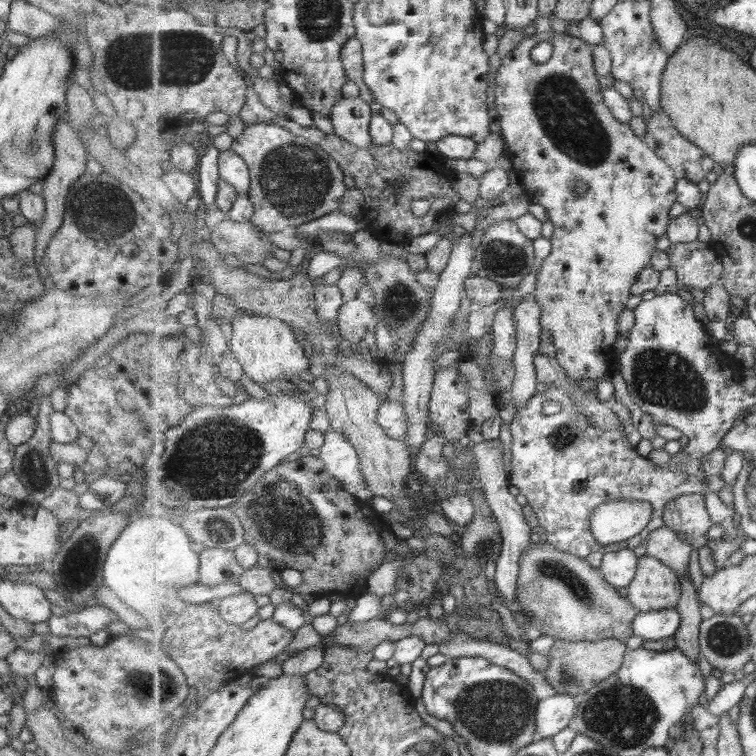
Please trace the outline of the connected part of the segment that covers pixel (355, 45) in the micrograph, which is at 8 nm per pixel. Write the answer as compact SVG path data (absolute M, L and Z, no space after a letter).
M356 36L350 38L342 48L342 61L346 68L346 75L359 88L360 97L368 103L376 100L374 93L364 80L364 48L362 41Z

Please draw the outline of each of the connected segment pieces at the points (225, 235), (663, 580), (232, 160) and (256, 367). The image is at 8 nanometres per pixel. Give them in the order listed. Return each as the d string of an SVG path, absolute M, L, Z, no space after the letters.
M226 218L210 230L211 244L221 254L234 254L242 264L263 264L273 257L275 247L253 224L239 223Z
M644 554L627 597L640 612L676 609L682 599L682 582L662 560Z
M232 148L222 149L220 157L220 175L227 183L233 185L238 194L250 194L250 168L245 159Z
M244 312L241 318L236 318L232 323L232 338L230 348L235 352L235 357L243 365L245 375L251 378L259 386L267 384L271 380L292 380L299 382L299 374L309 370L310 358L305 356L303 346L297 342L297 334L291 325L283 319L256 315L251 312Z

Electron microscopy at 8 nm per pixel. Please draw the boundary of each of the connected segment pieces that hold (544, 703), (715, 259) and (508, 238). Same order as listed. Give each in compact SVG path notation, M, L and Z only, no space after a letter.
M555 694L540 700L537 707L537 739L552 738L568 728L576 714L576 696Z
M683 242L671 244L666 250L671 262L671 271L679 278L680 285L691 286L701 291L722 280L723 262L708 242Z
M501 220L485 232L476 249L476 260L480 263L481 273L504 290L517 288L525 276L538 269L534 241L521 232L516 221L511 220Z

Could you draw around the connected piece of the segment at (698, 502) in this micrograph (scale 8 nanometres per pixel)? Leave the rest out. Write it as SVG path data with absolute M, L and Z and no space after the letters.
M684 494L670 500L664 508L663 516L666 526L671 527L695 549L711 545L712 542L705 539L714 523L706 505L706 495Z

